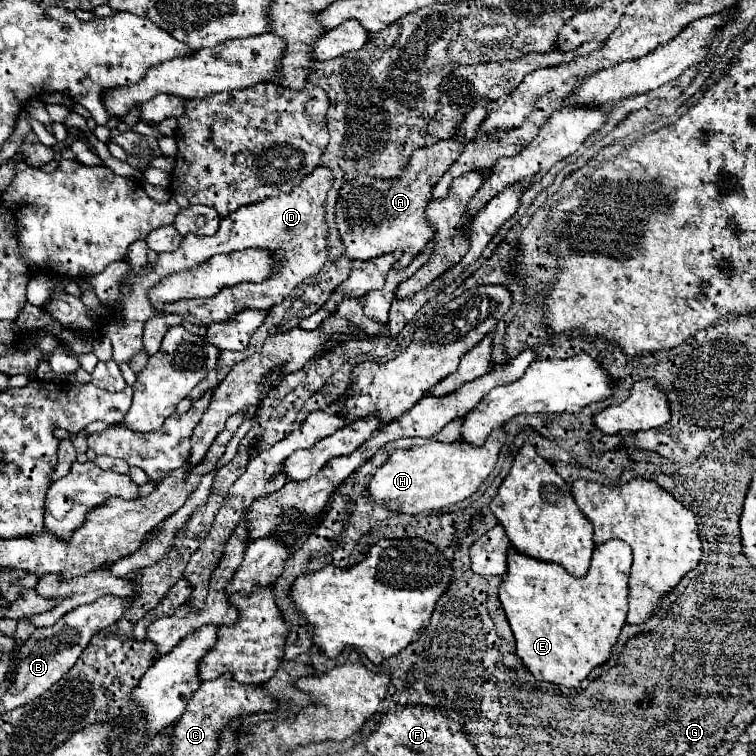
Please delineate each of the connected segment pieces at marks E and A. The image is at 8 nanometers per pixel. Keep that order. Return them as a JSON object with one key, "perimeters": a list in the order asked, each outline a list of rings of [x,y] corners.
{"perimeters":[[[[609,540],[595,546],[589,572],[577,578],[559,564],[509,550],[499,600],[515,634],[517,656],[537,678],[577,688],[595,666],[607,662],[627,616],[631,560],[629,544]]],[[[489,100],[477,102],[475,110],[465,114],[465,120],[447,140],[441,140],[433,146],[419,148],[411,154],[409,164],[403,166],[399,178],[375,178],[359,176],[341,186],[337,198],[337,228],[345,254],[351,260],[371,260],[387,252],[401,250],[401,258],[395,262],[395,270],[401,270],[411,264],[411,260],[425,248],[433,236],[433,228],[425,218],[425,206],[431,202],[431,188],[435,182],[449,170],[451,162],[461,154],[469,140],[475,138],[477,126],[483,122]]]]}

